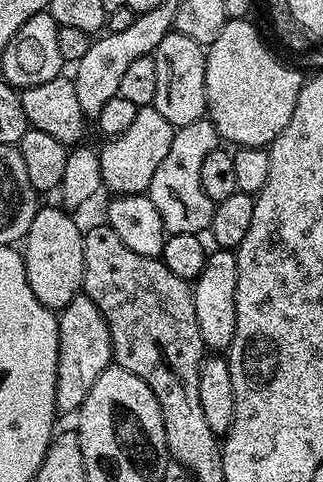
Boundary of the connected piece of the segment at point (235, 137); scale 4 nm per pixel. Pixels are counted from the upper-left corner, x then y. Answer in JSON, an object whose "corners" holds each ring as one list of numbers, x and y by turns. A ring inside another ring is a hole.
{"corners":[[230,18,219,38,208,45,207,116,222,141,230,140,233,146,242,148,264,148,291,122,303,76,276,60,261,41,256,26,249,23,248,19]]}

